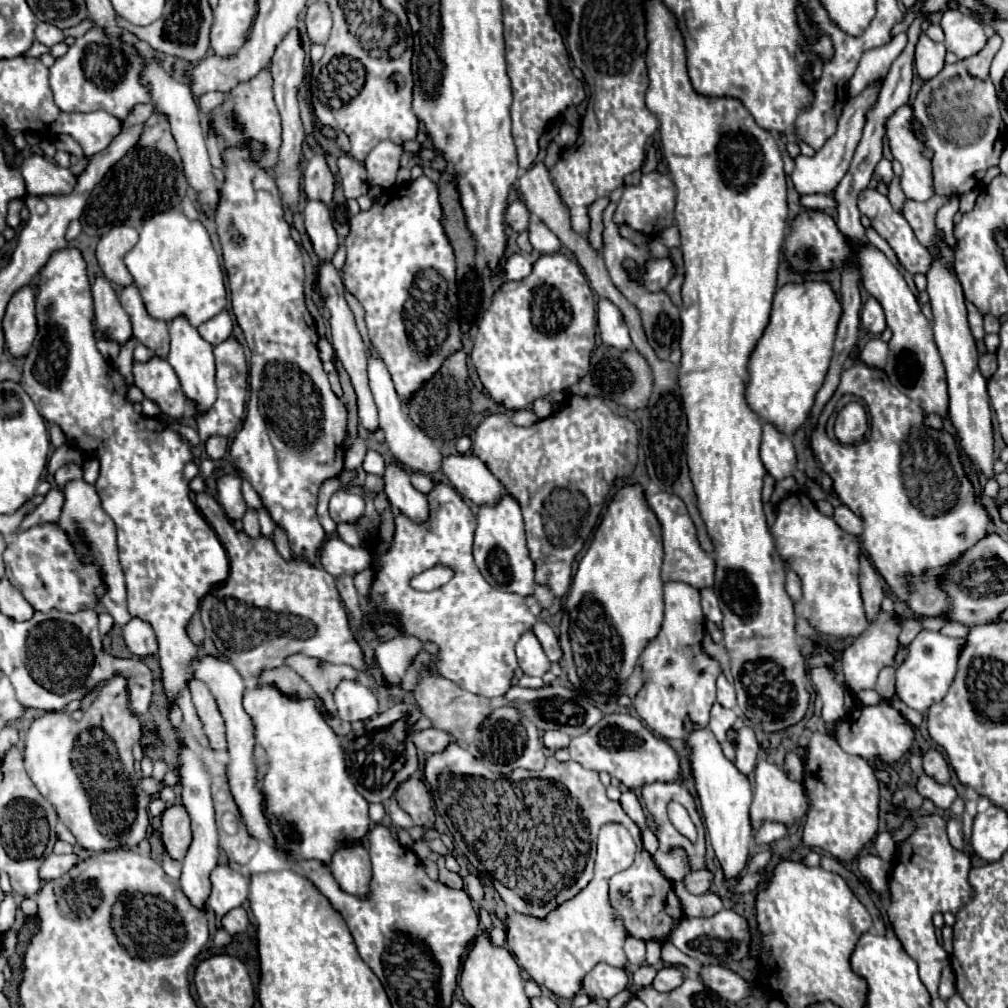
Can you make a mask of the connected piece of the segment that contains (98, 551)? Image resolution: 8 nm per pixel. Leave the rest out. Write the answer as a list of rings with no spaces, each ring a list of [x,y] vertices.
[[[84,479],[68,481],[64,485],[64,495],[66,495],[66,503],[64,503],[58,525],[70,535],[76,549],[82,551],[84,561],[94,561],[104,569],[104,583],[108,585],[108,593],[102,597],[102,605],[108,609],[108,613],[114,617],[114,621],[118,625],[126,625],[132,617],[130,617],[130,613],[126,609],[126,585],[124,585],[122,567],[118,563],[114,521],[104,513],[102,505],[100,505],[100,497],[98,497],[94,485],[86,483]]]

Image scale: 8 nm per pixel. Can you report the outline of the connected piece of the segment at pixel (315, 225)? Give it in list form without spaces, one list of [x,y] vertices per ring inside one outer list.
[[[308,201],[304,209],[304,223],[306,223],[306,233],[314,245],[314,253],[318,255],[320,263],[330,261],[338,251],[338,237],[332,227],[328,207],[318,201]]]

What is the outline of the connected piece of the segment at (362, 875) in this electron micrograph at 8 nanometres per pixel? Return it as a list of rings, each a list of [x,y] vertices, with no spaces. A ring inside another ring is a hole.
[[[352,843],[350,847],[336,851],[330,863],[330,871],[342,891],[356,897],[370,895],[372,867],[370,867],[370,855],[362,845]]]

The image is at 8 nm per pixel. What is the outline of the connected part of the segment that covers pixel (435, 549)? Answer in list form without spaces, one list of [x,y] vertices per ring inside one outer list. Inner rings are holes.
[[[436,483],[436,487],[428,493],[430,499],[430,519],[422,523],[422,527],[414,527],[406,515],[396,515],[396,535],[394,535],[394,545],[382,555],[380,559],[380,569],[376,569],[376,577],[372,583],[372,603],[374,603],[374,613],[394,613],[398,615],[398,625],[404,633],[416,635],[422,641],[434,641],[440,647],[438,655],[428,655],[428,653],[418,653],[414,663],[408,667],[402,687],[404,689],[414,689],[414,683],[418,683],[418,659],[422,663],[434,663],[436,671],[444,675],[446,679],[464,685],[466,691],[472,691],[482,697],[500,697],[506,695],[510,689],[510,681],[514,677],[514,669],[518,667],[514,647],[520,639],[522,633],[530,631],[532,625],[536,623],[536,617],[528,611],[524,597],[516,593],[502,593],[486,583],[482,573],[478,571],[474,559],[472,559],[472,539],[474,539],[474,515],[470,507],[464,503],[464,499],[450,487]],[[434,565],[446,565],[454,569],[454,577],[434,589],[434,591],[416,591],[410,587],[410,579]]]

